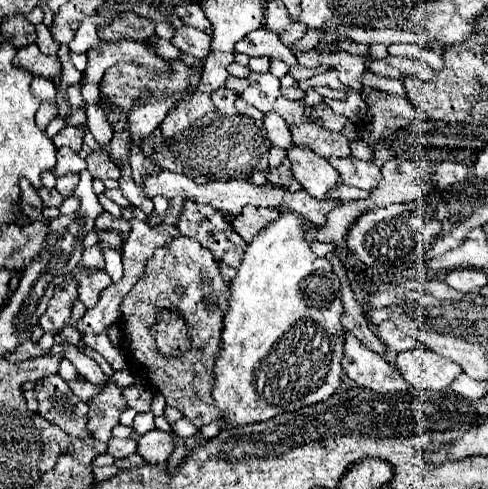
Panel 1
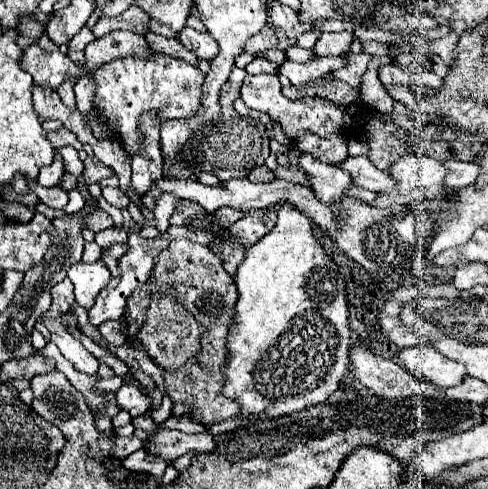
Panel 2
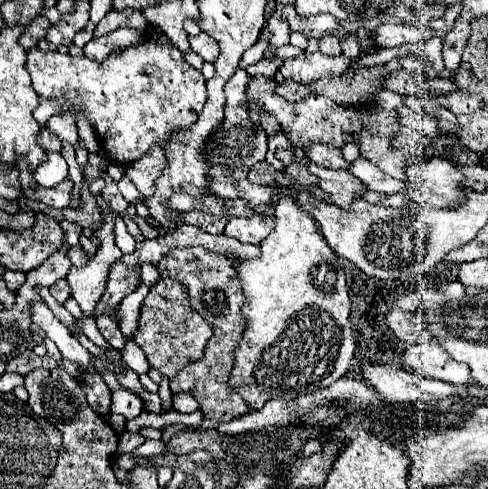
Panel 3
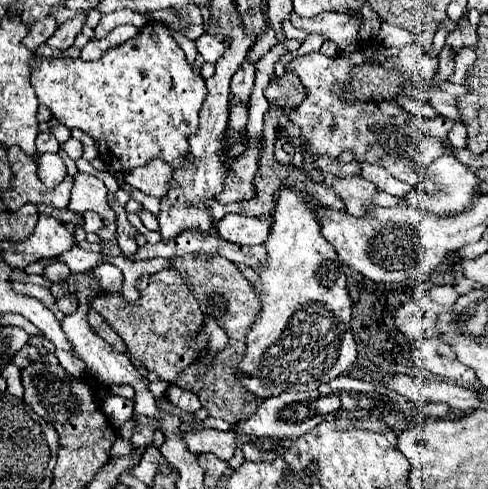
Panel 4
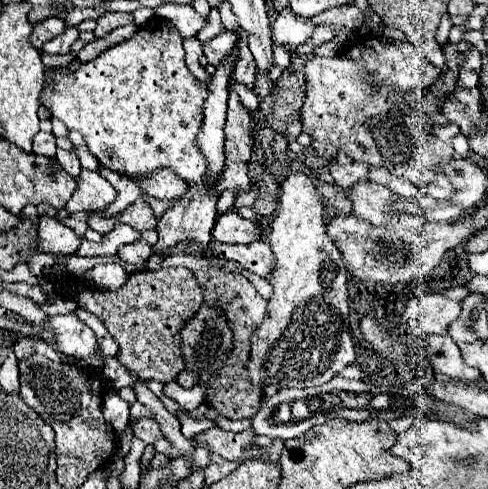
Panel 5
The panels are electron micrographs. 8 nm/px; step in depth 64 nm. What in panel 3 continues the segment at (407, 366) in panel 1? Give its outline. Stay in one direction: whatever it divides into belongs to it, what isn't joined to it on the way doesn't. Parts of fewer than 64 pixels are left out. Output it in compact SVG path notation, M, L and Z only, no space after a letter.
M436 340L410 346L404 352L404 364L408 364L422 378L442 380L456 386L462 386L470 380L468 366L454 362Z

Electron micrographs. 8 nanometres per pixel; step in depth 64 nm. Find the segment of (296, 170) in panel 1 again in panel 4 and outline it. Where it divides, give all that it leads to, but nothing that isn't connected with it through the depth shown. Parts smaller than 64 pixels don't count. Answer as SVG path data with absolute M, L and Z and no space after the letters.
M322 172L324 186L334 188L340 200L344 202L344 208L352 216L364 216L366 208L372 204L372 198L376 196L376 186L360 176L348 176L348 178L336 178L330 172Z

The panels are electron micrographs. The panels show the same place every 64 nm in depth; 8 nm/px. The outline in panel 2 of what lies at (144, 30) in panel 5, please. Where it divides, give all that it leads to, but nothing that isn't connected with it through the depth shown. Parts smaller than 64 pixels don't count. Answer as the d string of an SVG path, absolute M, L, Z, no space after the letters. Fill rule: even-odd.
M32 44L24 50L20 68L32 74L34 82L40 86L48 86L56 90L68 76L82 78L84 68L78 68L68 56L62 52L44 52L38 44ZM154 54L150 60L140 60L136 56L112 60L100 70L96 70L96 98L94 110L106 120L110 136L120 138L130 154L138 154L142 136L138 132L138 118L142 112L158 110L162 120L166 118L188 118L200 106L200 88L204 74L180 60L164 54Z

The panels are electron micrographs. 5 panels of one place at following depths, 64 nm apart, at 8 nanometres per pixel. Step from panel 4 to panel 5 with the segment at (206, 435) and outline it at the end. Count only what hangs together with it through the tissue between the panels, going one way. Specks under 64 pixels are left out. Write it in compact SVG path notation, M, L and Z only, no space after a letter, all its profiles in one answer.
M210 428L210 430L206 430L206 432L202 432L202 434L198 434L198 436L194 436L194 444L206 444L206 446L210 446L210 450L214 452L214 454L220 454L222 458L226 458L226 460L240 460L240 454L248 448L248 446L254 446L254 432L250 432L250 430L244 430L244 432L226 432L226 430L220 430L220 428Z

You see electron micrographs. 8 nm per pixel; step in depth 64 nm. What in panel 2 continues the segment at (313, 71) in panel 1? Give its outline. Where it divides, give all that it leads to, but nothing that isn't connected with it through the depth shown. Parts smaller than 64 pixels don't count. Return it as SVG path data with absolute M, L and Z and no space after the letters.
M326 56L326 58L316 58L308 64L296 64L296 62L290 62L286 60L280 68L280 72L284 76L288 76L292 82L310 82L310 80L316 80L324 74L330 74L332 70L336 68L342 68L346 66L346 58L344 56Z

